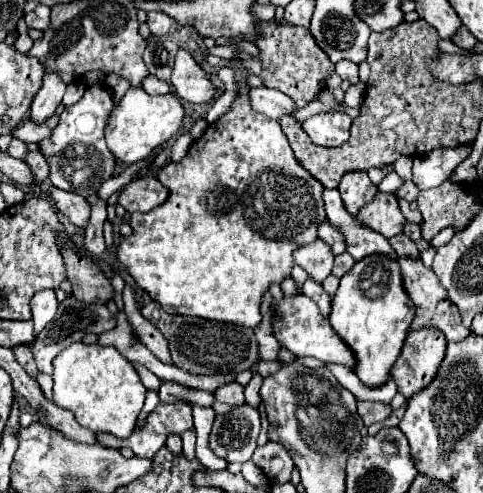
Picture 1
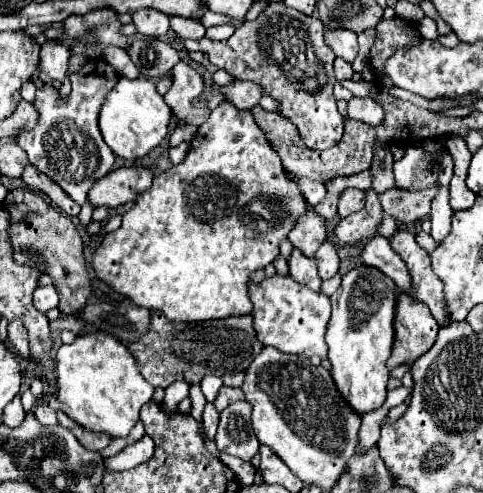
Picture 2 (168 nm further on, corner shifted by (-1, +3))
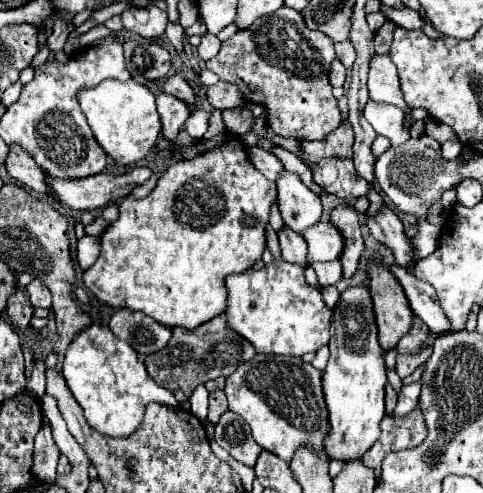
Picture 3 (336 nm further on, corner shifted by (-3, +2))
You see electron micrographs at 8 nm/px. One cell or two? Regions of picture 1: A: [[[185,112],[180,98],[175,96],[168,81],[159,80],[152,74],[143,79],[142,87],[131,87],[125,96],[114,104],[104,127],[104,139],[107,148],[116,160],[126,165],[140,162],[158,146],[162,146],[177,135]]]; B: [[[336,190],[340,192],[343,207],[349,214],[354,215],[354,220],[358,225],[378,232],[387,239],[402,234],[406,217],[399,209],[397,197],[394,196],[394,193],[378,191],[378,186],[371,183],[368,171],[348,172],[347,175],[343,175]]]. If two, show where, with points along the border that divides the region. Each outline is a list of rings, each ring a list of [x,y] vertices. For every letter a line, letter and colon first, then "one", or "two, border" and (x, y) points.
A: two, border (141, 87), (150, 94), (172, 92)
B: two, border (378, 191), (372, 197), (372, 200), (354, 215)

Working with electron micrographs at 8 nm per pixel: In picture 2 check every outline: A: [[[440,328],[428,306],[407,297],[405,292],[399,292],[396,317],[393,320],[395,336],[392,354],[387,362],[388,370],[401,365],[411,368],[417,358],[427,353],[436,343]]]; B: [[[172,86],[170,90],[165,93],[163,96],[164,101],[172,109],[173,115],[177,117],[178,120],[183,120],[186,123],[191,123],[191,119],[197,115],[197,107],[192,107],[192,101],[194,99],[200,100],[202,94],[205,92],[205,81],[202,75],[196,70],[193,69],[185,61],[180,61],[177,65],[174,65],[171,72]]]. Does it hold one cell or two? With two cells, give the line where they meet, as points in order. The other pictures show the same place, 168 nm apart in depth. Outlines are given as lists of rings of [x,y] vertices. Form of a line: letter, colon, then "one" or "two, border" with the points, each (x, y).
A: one
B: one

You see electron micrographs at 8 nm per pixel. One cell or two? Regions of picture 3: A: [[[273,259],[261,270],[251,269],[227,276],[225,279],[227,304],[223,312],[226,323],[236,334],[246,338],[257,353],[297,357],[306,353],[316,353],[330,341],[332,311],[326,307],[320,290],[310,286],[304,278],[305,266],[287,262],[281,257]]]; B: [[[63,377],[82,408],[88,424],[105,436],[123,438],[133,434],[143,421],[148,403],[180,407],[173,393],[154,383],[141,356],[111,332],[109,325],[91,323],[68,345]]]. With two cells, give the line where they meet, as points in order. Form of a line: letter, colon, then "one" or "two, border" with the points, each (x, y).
A: one
B: one

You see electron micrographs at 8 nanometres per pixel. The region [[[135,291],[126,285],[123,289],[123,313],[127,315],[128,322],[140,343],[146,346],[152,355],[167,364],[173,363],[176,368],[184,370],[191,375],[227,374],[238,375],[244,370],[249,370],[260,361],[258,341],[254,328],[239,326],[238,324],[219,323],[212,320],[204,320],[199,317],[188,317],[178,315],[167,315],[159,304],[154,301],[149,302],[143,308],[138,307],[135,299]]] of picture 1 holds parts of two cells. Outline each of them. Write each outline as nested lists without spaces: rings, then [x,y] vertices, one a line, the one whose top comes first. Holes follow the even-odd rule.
[[[126,285],[123,289],[123,313],[127,315],[128,322],[140,343],[146,346],[152,355],[159,360],[171,364],[172,360],[169,358],[168,343],[165,336],[159,332],[158,328],[152,326],[149,320],[144,319],[141,314],[140,307],[138,307],[135,299],[135,291]]]
[[[149,302],[140,308],[144,319],[158,328],[168,343],[169,358],[176,368],[191,375],[238,375],[260,361],[258,341],[254,328],[238,324],[219,323],[199,317],[167,315],[159,304]]]

